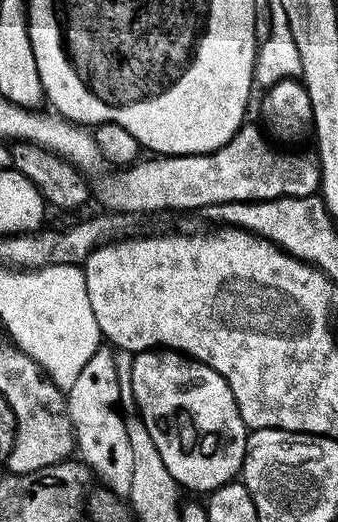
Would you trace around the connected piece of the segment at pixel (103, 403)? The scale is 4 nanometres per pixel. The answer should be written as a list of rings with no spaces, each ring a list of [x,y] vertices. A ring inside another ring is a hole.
[[[99,347],[93,356],[89,356],[89,362],[74,381],[73,387],[65,391],[65,397],[75,429],[78,457],[102,485],[117,495],[127,496],[133,488],[133,444],[129,440],[129,432],[125,432],[124,413],[119,409],[115,355],[110,347]]]

